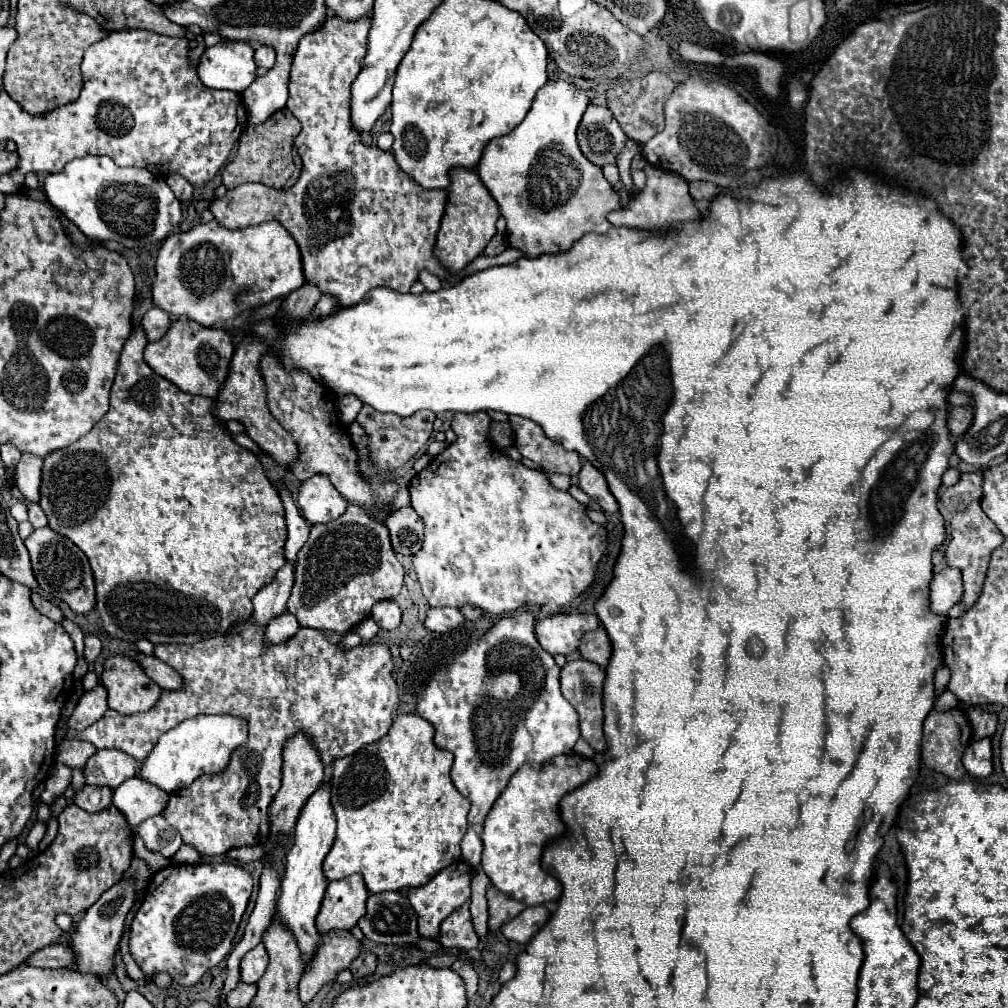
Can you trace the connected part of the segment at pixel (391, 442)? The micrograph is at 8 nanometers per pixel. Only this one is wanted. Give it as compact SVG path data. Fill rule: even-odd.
M363 406L357 416L357 422L369 434L369 448L371 448L373 462L381 470L395 470L395 468L403 466L407 460L411 460L431 438L435 414L433 412L417 412L415 416L399 418L395 414L381 414L381 412L375 412L373 408Z

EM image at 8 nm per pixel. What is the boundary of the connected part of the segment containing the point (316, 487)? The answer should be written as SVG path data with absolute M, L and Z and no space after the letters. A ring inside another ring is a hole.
M315 474L301 482L297 506L309 524L319 524L335 520L345 512L349 504L341 498L341 494L335 490L327 476Z

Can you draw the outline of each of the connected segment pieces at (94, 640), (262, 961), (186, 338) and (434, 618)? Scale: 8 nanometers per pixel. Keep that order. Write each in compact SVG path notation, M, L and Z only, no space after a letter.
M95 634L85 636L85 660L93 662L99 656L99 652L101 652L101 640L99 640L99 636L95 636Z
M263 944L255 946L255 948L253 948L251 952L247 952L247 956L243 958L243 964L241 964L243 982L245 982L245 984L257 984L259 978L265 974L267 964L269 964L269 956L267 956L265 946L263 946Z
M177 320L171 324L167 336L155 344L145 346L145 362L149 368L153 368L159 376L167 378L181 390L189 394L201 394L201 396L219 396L221 386L227 380L229 364L233 358L233 344L229 334L215 328L205 328L197 322L183 322Z
M431 608L425 618L425 628L439 634L449 632L461 624L465 624L465 616L455 608Z

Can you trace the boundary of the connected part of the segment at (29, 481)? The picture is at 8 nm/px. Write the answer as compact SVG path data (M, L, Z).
M21 456L15 468L15 486L27 502L39 502L43 460L35 456Z

